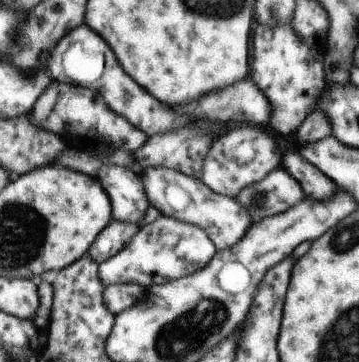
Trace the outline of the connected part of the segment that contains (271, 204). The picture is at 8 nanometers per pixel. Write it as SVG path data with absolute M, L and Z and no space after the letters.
M282 166L266 175L262 181L244 187L234 198L250 213L253 223L294 207L305 194L290 173Z

